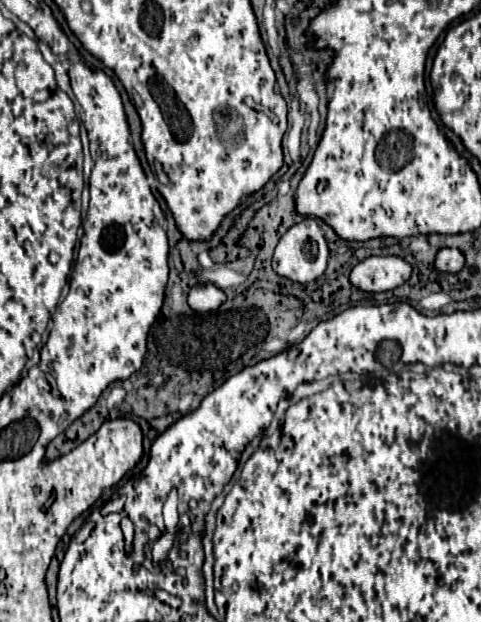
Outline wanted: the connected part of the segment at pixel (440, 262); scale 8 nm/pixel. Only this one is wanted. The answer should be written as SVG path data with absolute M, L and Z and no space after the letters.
M441 248L435 258L435 268L445 274L457 274L465 266L465 256L455 248Z

